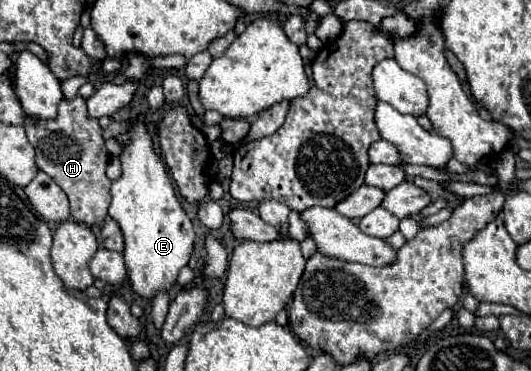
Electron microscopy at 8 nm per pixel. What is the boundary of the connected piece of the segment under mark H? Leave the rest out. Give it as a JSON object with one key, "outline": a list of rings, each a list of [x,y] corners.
{"outline":[[[75,97],[73,101],[61,101],[57,119],[53,121],[25,121],[29,143],[37,151],[37,167],[45,171],[69,197],[71,217],[77,223],[87,227],[101,225],[107,217],[107,209],[111,203],[111,181],[105,175],[105,167],[109,161],[101,127],[97,119],[87,117],[87,107],[83,97]]]}

